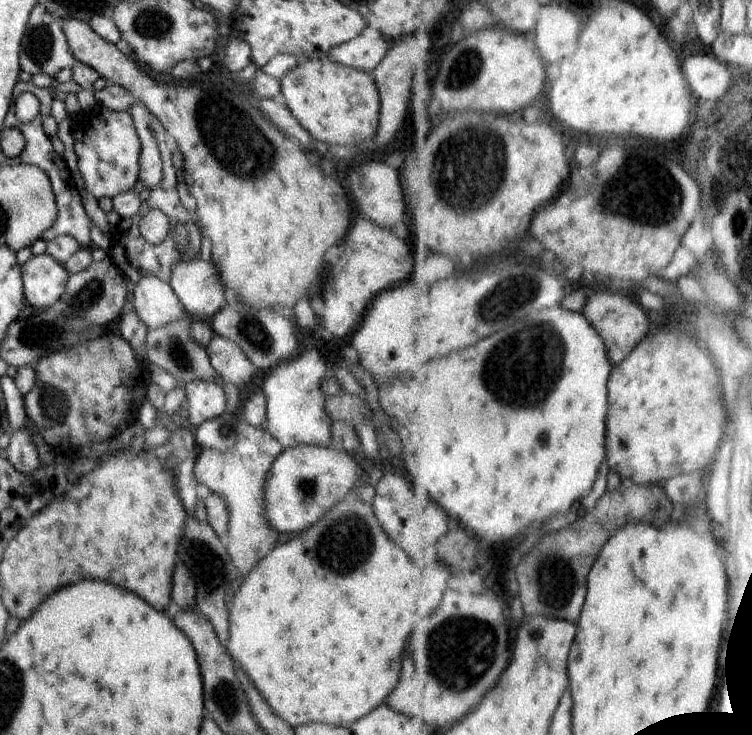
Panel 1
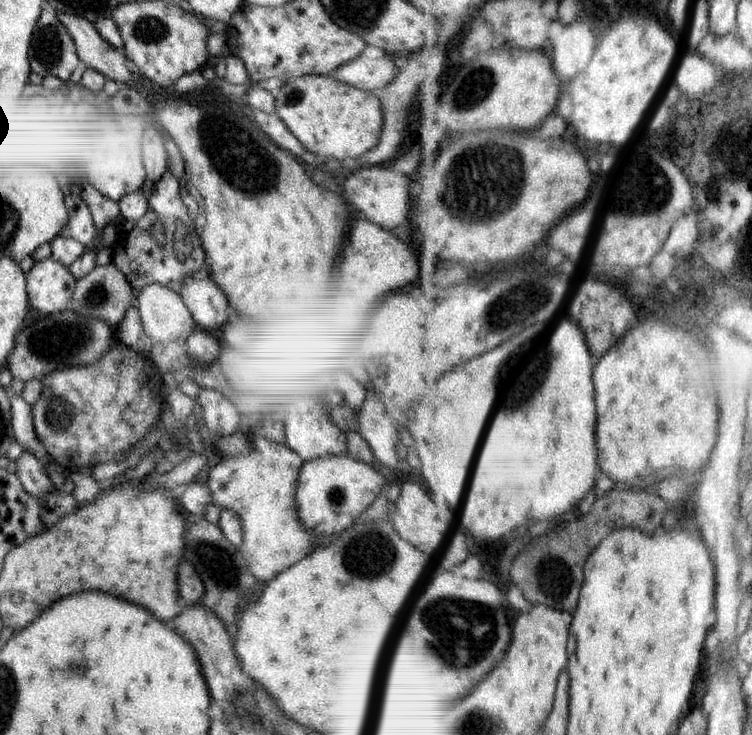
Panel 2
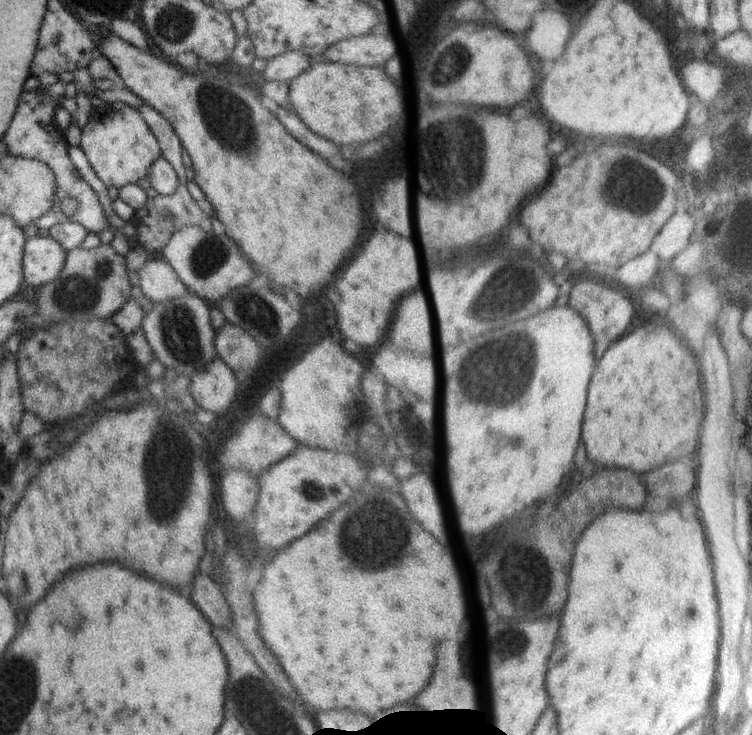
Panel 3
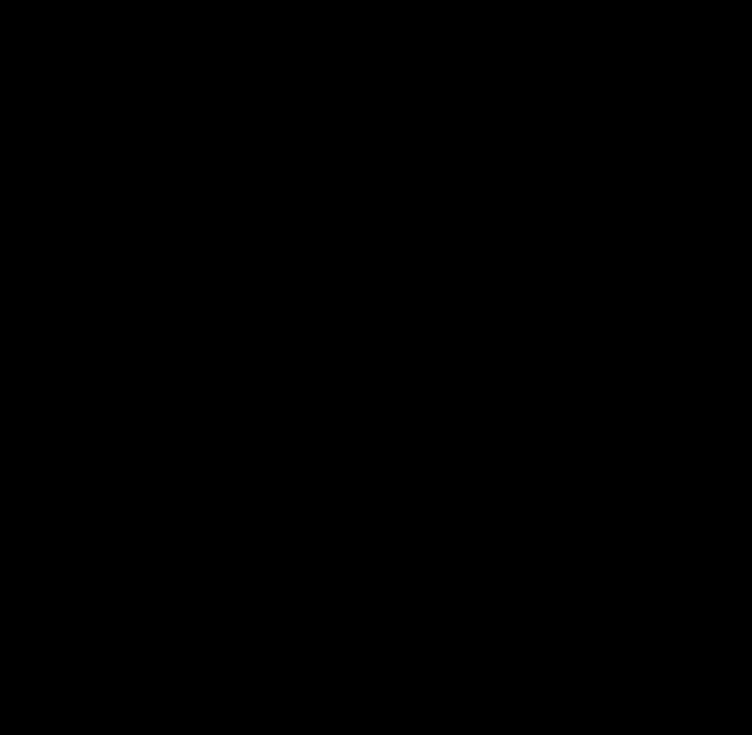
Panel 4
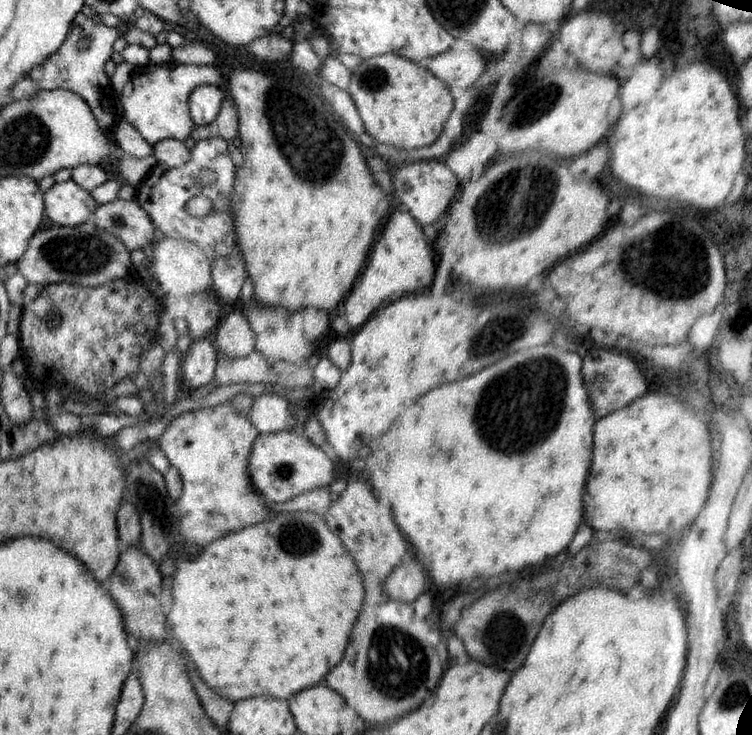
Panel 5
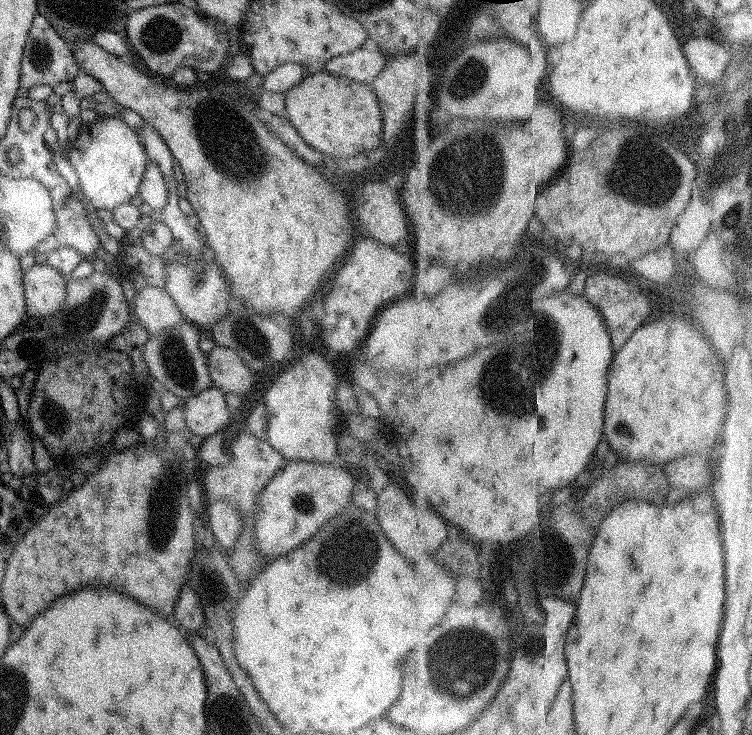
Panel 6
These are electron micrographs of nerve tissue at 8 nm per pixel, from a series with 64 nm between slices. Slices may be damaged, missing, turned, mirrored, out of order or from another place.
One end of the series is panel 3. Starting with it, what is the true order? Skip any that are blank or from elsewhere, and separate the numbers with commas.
3, 6, 1, 2, 5

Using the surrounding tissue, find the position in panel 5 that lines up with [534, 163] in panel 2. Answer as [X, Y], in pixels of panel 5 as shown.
[566, 189]

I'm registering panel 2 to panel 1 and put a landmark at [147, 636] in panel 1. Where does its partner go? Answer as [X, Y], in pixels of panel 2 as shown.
[152, 638]

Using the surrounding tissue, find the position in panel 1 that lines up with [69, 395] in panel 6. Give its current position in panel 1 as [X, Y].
[69, 381]

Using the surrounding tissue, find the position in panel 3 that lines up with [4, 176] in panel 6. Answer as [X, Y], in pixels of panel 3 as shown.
[11, 158]

